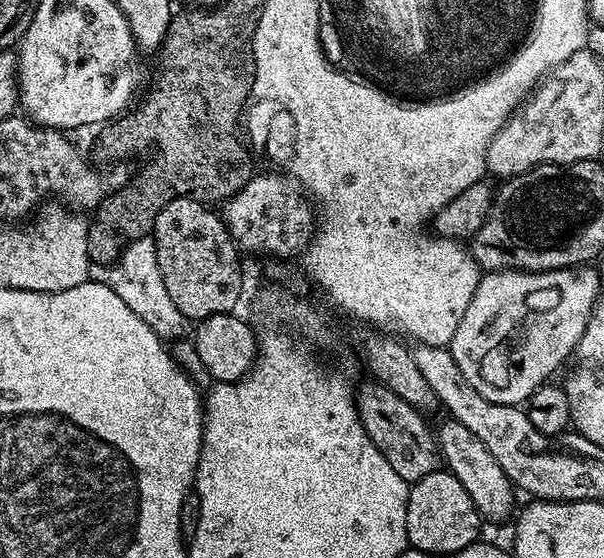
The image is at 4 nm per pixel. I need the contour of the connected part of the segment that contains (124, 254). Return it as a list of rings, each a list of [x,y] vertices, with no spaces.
[[[152,235],[131,242],[121,251],[121,257],[113,264],[90,263],[89,274],[100,284],[111,286],[111,290],[115,290],[115,294],[119,294],[119,298],[127,302],[127,307],[134,314],[139,314],[139,318],[143,318],[147,326],[151,326],[151,330],[161,341],[177,340],[188,328],[190,331],[191,322],[183,314],[183,310],[175,306],[171,294],[167,294],[167,286],[163,283],[163,274],[159,270],[157,247]]]

